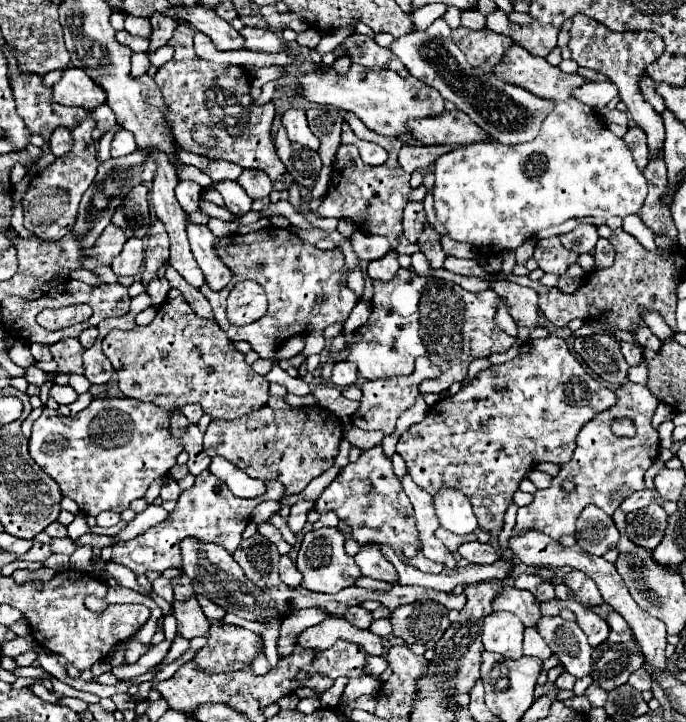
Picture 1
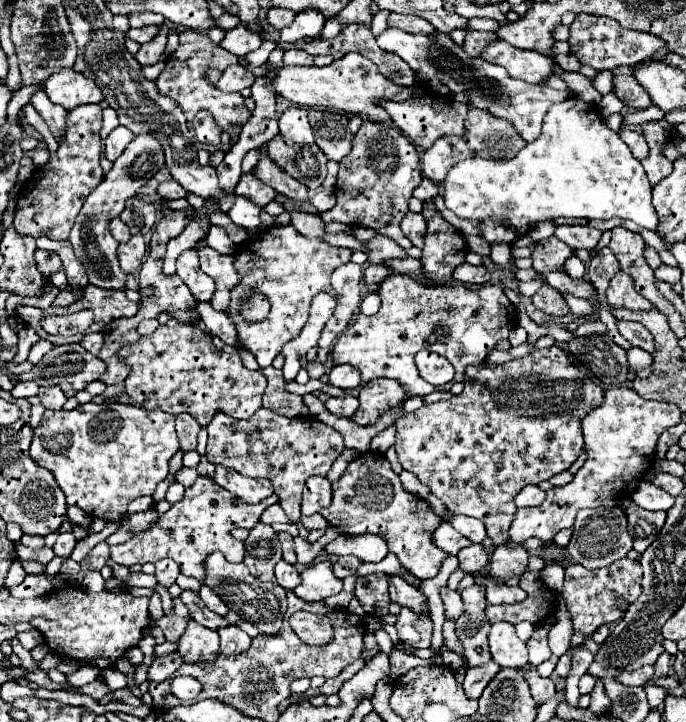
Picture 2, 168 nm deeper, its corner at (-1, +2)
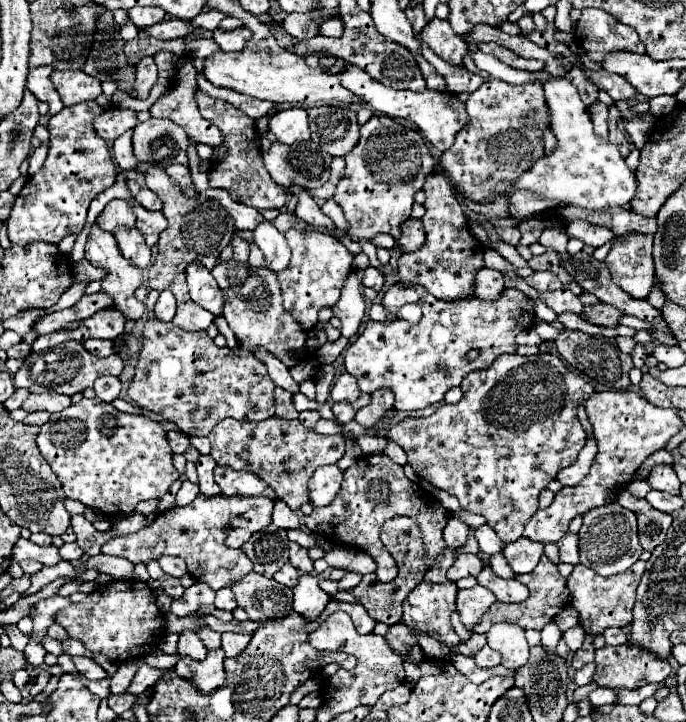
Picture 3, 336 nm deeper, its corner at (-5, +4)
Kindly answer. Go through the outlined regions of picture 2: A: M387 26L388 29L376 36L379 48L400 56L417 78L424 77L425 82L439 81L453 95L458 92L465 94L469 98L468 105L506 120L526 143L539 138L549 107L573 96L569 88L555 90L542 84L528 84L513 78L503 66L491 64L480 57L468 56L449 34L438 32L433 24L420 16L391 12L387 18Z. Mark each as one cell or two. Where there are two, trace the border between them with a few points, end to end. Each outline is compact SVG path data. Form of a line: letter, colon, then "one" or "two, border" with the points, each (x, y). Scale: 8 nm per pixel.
A: two, border (388, 29), (397, 27), (418, 35), (422, 32), (435, 30)

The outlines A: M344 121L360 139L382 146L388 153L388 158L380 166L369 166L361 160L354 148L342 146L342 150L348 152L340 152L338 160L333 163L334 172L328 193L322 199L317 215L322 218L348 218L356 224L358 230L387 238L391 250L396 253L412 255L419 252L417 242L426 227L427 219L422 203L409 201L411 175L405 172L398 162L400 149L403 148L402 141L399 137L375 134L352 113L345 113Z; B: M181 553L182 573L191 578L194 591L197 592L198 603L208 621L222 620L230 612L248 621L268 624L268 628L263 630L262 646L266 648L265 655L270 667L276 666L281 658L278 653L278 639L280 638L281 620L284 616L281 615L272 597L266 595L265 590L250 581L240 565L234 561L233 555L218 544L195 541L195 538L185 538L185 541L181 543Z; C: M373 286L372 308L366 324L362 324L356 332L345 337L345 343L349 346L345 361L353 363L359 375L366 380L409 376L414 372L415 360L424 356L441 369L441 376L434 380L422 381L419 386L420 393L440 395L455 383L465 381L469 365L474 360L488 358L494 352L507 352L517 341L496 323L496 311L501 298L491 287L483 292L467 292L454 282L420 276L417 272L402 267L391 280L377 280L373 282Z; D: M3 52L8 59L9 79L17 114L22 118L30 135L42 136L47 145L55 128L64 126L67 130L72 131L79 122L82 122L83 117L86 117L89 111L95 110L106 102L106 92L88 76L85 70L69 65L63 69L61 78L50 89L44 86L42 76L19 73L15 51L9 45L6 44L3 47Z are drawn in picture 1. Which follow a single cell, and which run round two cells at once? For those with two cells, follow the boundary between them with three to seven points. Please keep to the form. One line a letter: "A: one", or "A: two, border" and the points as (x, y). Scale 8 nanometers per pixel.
A: two, border (409, 201), (402, 211), (402, 232), (410, 242), (416, 244)
B: two, border (197, 595), (205, 595), (219, 605), (226, 613)
C: one
D: two, border (51, 89), (50, 93), (57, 102), (69, 106), (79, 106), (88, 111)

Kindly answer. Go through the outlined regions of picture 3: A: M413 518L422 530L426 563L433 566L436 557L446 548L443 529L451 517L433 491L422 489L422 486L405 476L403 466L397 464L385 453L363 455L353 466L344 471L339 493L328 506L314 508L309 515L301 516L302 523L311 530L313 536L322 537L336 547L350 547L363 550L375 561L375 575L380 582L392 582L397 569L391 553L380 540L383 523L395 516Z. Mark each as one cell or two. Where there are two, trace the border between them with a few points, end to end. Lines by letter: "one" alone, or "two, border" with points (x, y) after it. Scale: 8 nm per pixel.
A: one

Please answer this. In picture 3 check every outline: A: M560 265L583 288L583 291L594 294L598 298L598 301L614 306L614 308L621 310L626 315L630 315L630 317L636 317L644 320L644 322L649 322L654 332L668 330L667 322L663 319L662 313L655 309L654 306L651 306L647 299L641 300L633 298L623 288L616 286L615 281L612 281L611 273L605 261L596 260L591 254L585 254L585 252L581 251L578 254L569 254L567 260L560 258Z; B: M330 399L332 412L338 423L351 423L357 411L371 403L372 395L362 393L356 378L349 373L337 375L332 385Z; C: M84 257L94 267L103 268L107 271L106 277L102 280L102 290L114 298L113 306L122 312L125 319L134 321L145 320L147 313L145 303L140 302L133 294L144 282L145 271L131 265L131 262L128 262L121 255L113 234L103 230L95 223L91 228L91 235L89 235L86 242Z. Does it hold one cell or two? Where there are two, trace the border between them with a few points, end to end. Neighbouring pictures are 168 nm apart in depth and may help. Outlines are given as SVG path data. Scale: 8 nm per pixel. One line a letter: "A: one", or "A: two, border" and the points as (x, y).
A: one
B: two, border (362, 393), (354, 401), (331, 403)
C: one

